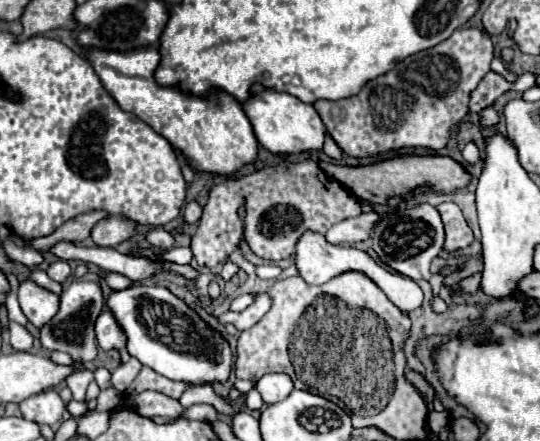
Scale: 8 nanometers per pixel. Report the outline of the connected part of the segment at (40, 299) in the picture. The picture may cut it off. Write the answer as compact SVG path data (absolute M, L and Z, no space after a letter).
M25 280L19 284L19 304L29 322L43 328L43 324L47 324L59 310L59 296Z

